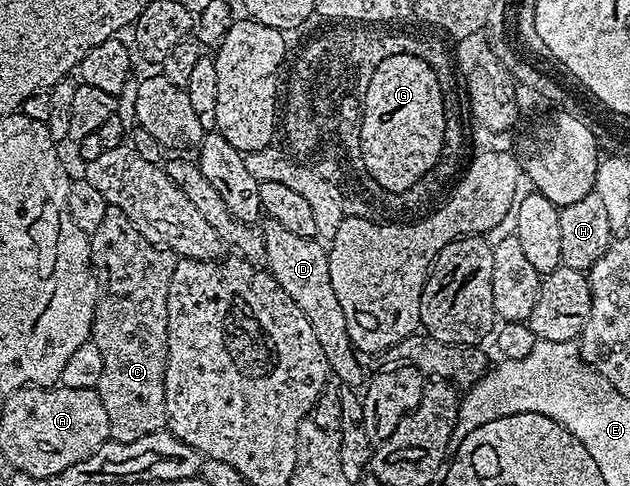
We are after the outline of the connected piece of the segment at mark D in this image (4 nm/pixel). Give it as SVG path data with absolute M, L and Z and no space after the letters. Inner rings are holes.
M265 220L263 224L263 260L266 262L268 272L286 291L286 295L290 295L290 299L294 299L294 303L302 307L306 319L310 319L310 327L314 327L314 335L318 335L318 343L322 343L322 351L326 351L329 370L335 376L337 373L341 377L339 380L345 386L359 386L361 384L359 359L361 358L357 350L352 348L352 340L346 331L346 315L342 315L338 295L334 295L334 283L330 283L328 249L320 246L319 240L294 235L294 231L286 231L286 227L282 227L282 223L277 221Z

